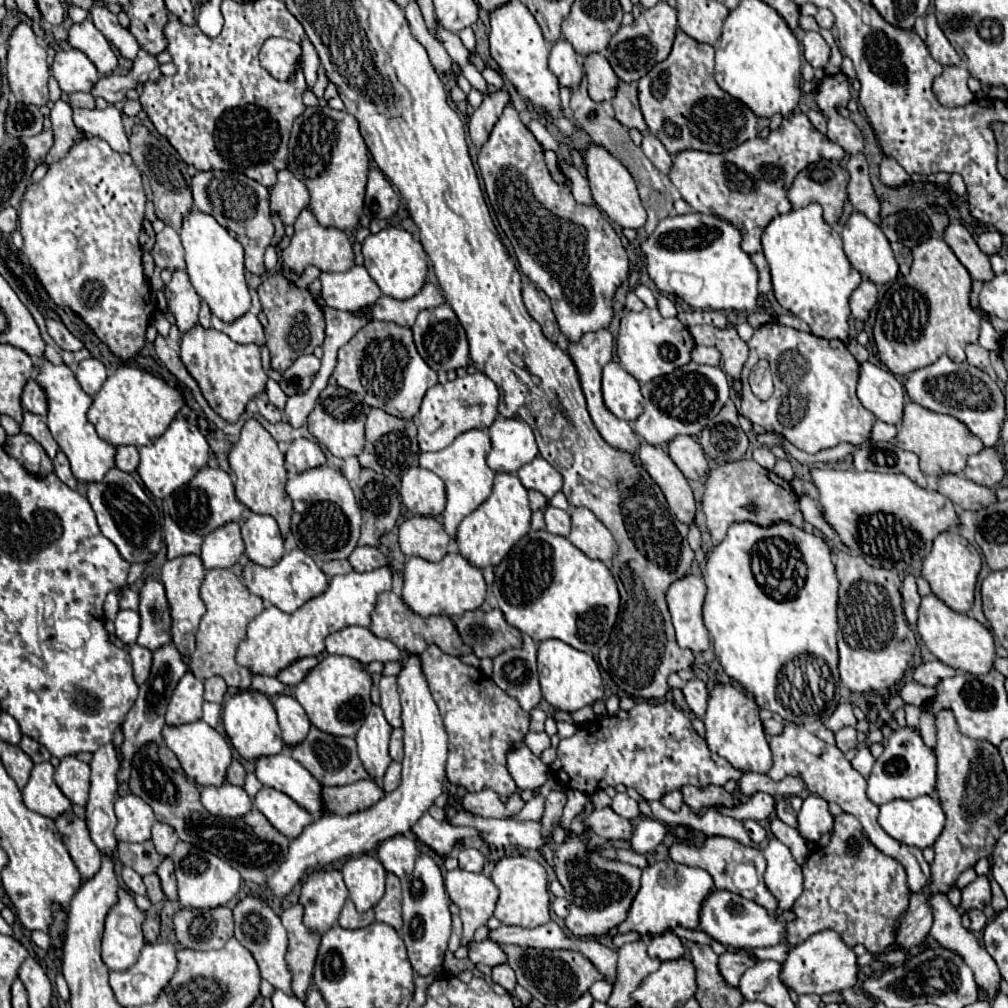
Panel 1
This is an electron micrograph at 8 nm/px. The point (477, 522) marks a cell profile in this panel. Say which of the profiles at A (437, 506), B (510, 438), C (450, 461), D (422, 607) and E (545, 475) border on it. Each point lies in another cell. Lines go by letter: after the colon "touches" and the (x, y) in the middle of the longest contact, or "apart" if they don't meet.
A: apart
B: touches (506, 472)
C: touches (475, 508)
D: touches (467, 561)
E: touches (521, 482)

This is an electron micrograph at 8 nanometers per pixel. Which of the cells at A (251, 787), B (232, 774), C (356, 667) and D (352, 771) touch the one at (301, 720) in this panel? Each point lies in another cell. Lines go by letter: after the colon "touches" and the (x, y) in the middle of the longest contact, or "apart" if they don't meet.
A: apart
B: apart
C: touches (302, 706)
D: touches (300, 740)

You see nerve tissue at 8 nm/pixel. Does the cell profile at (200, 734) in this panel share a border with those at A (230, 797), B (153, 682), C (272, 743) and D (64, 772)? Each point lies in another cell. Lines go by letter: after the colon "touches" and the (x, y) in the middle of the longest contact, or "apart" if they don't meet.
A: touches (214, 785)
B: touches (161, 734)
C: touches (229, 741)
D: apart

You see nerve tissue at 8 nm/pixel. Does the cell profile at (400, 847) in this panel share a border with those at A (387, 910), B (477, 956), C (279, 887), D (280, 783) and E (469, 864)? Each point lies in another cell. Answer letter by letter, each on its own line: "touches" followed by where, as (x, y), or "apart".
A: touches (394, 874)
B: apart
C: touches (387, 838)
D: apart
E: apart

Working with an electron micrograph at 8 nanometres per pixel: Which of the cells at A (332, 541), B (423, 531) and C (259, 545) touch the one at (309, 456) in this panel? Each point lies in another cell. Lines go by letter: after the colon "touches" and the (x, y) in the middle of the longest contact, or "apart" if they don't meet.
A: touches (307, 468)
B: apart
C: apart

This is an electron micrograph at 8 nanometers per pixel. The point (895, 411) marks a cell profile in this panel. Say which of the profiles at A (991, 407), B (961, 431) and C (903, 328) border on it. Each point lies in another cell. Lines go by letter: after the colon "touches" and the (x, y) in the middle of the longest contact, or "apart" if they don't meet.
A: touches (905, 390)
B: touches (902, 412)
C: touches (889, 370)

